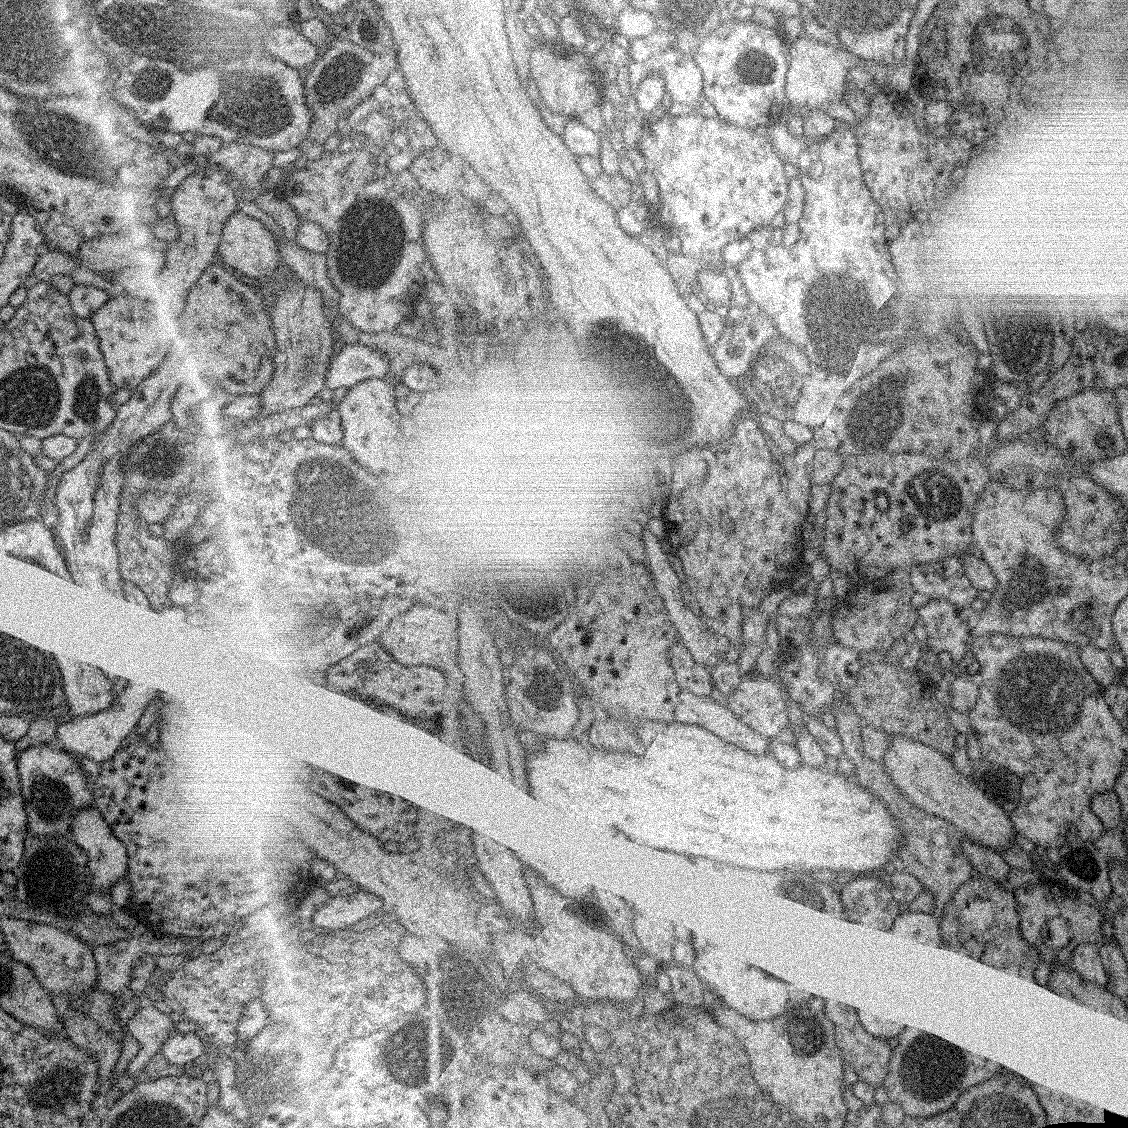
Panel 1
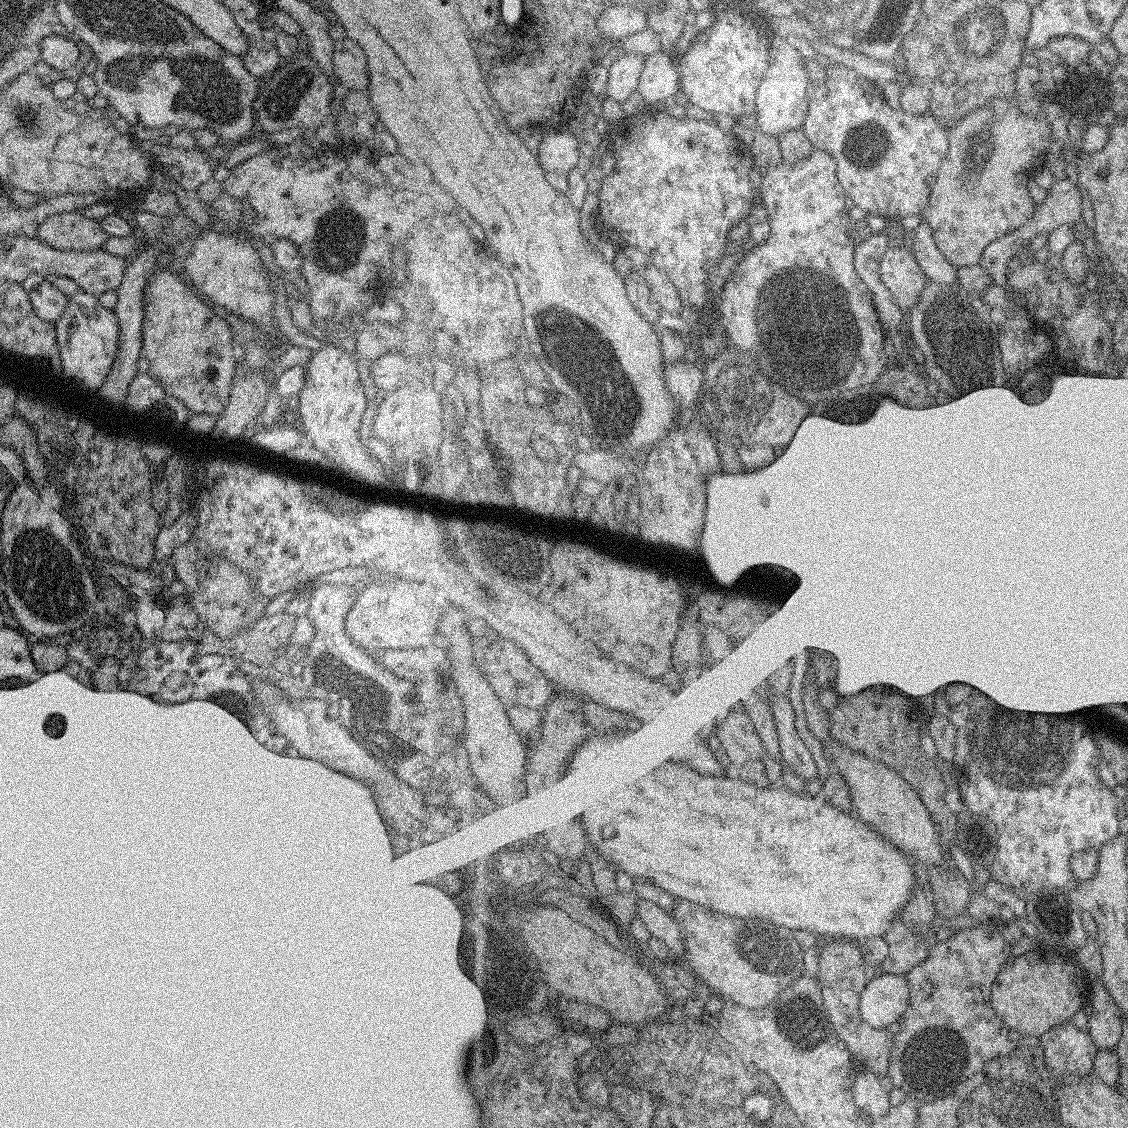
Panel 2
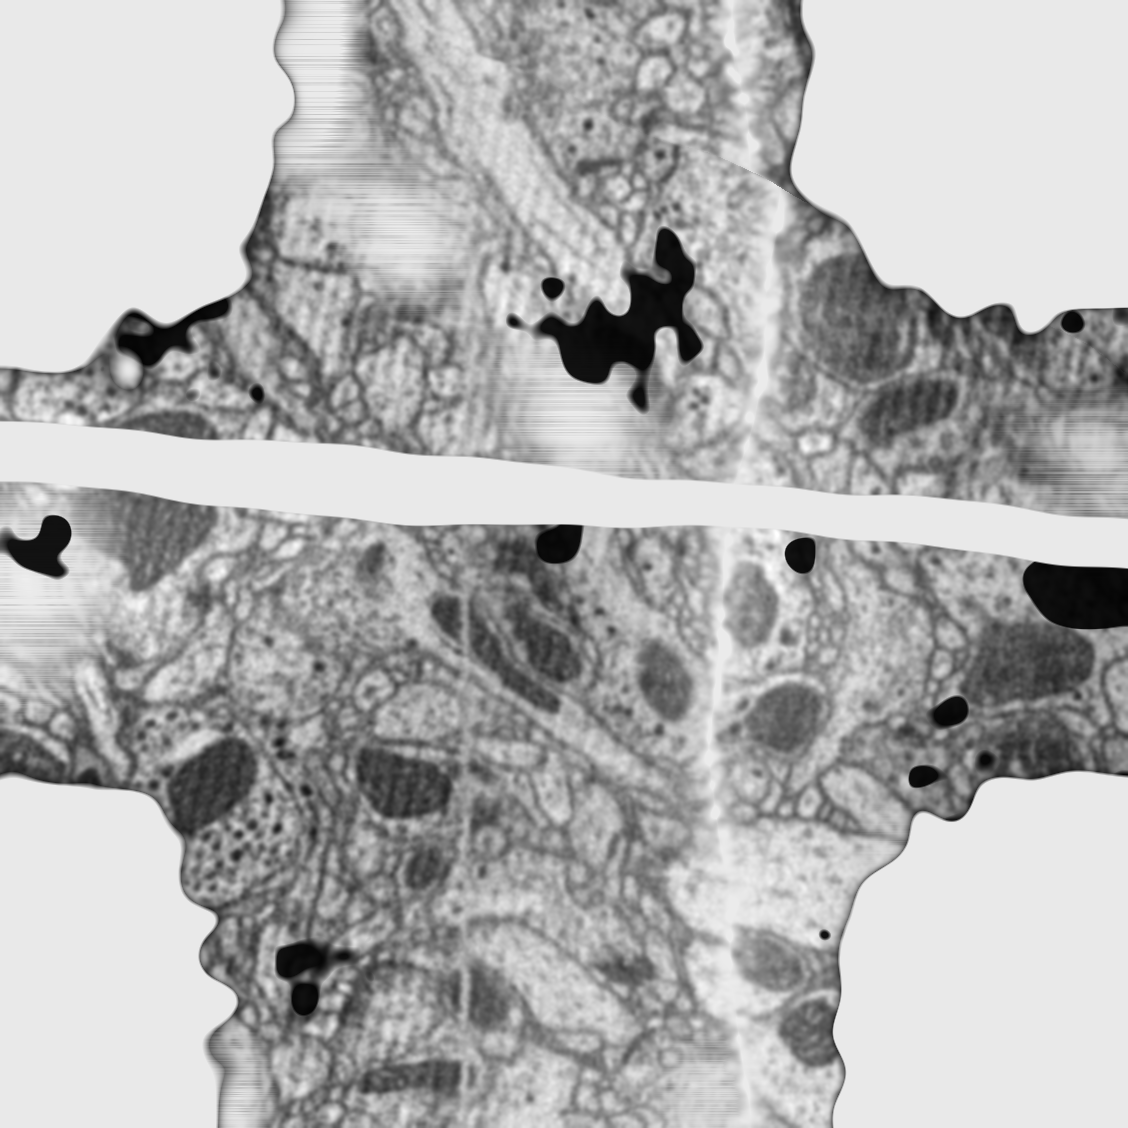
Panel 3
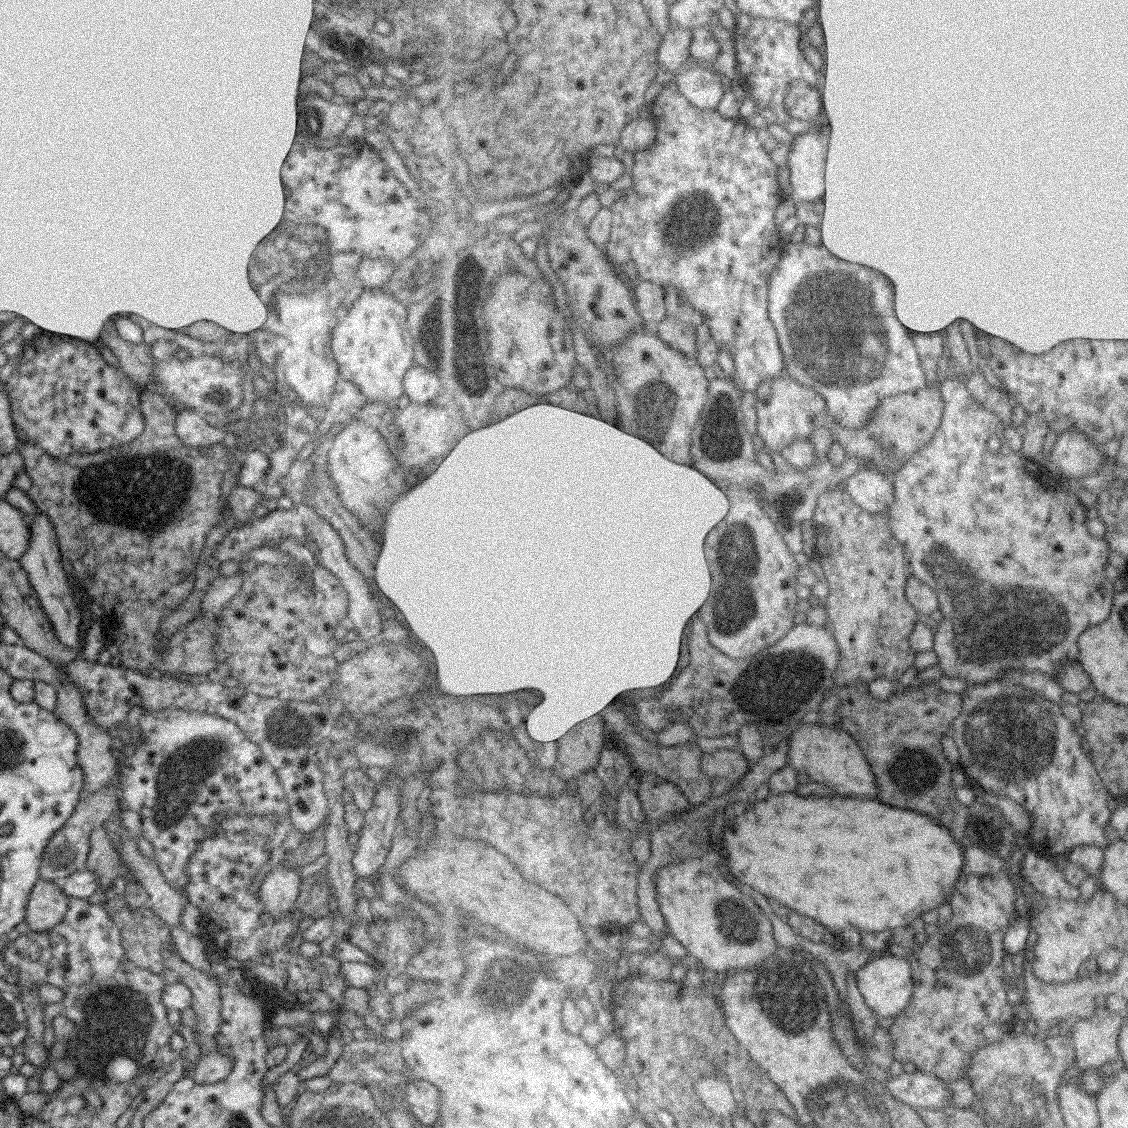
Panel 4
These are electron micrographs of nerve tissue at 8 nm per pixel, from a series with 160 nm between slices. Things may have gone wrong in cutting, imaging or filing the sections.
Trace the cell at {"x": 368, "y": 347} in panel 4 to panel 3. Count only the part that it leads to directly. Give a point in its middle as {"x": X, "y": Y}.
{"x": 392, "y": 378}

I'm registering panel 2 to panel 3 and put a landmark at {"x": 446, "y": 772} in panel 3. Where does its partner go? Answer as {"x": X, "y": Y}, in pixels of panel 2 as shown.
{"x": 409, "y": 694}

